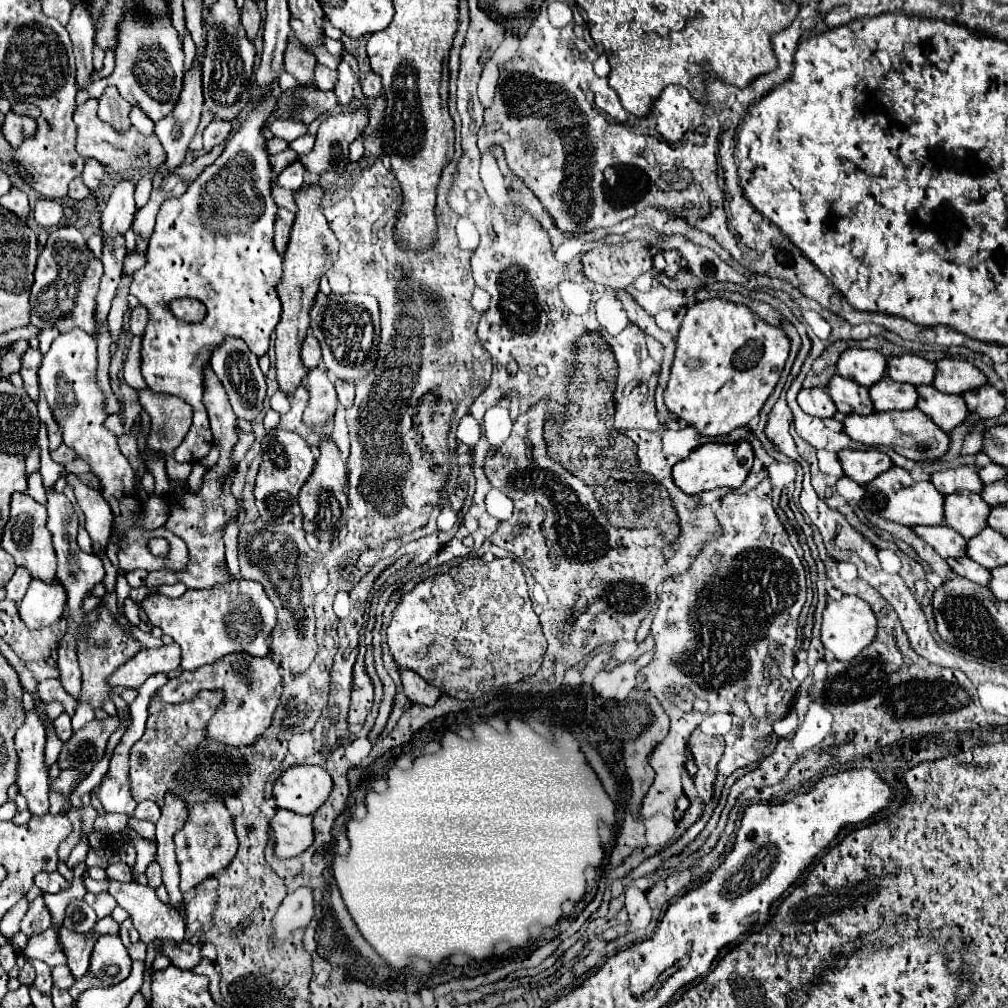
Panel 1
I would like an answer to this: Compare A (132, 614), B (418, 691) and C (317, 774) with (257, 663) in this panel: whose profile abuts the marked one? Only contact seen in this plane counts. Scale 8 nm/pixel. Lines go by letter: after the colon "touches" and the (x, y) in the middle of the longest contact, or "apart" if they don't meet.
A: apart
B: apart
C: apart

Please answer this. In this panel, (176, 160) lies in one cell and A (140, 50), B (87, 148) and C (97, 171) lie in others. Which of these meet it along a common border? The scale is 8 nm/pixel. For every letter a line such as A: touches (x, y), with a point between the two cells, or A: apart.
A: touches (177, 103)
B: touches (161, 146)
C: apart

